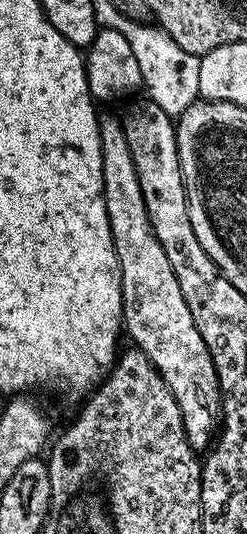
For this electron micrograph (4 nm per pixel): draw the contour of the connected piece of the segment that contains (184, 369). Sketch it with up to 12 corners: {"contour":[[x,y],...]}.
{"contour":[[117,115],[100,118],[123,329],[182,412],[217,437],[214,360],[152,231]]}

